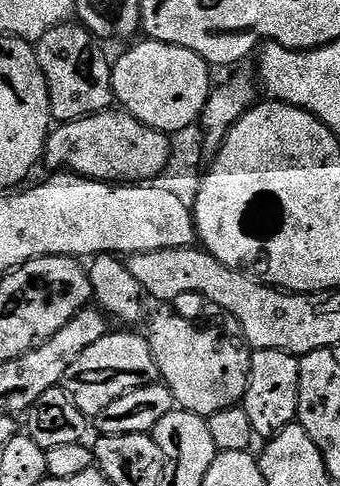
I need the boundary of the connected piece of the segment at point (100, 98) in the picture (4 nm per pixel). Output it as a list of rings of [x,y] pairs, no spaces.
[[[63,24],[48,31],[36,43],[38,63],[46,77],[50,116],[55,123],[75,122],[115,105],[112,66],[97,46],[95,35],[81,24]]]

